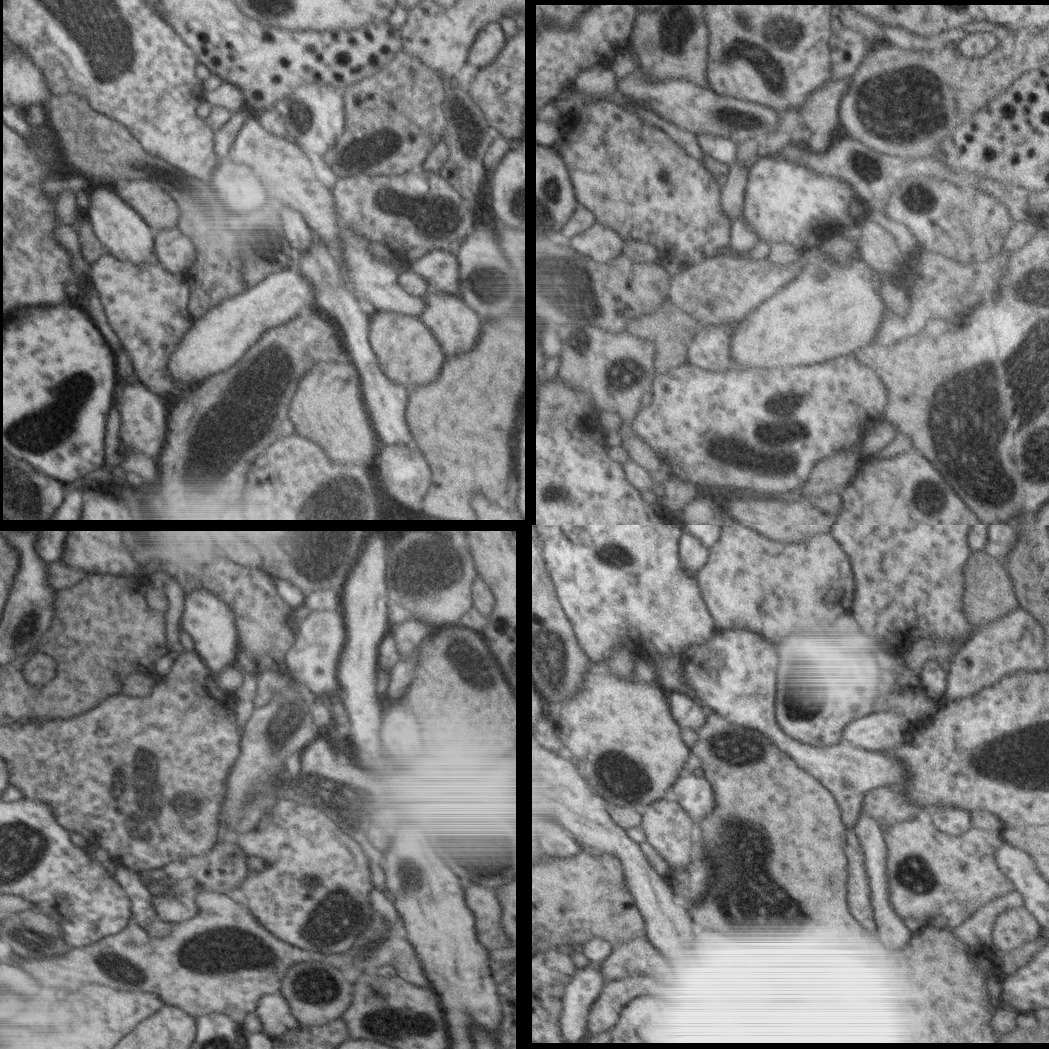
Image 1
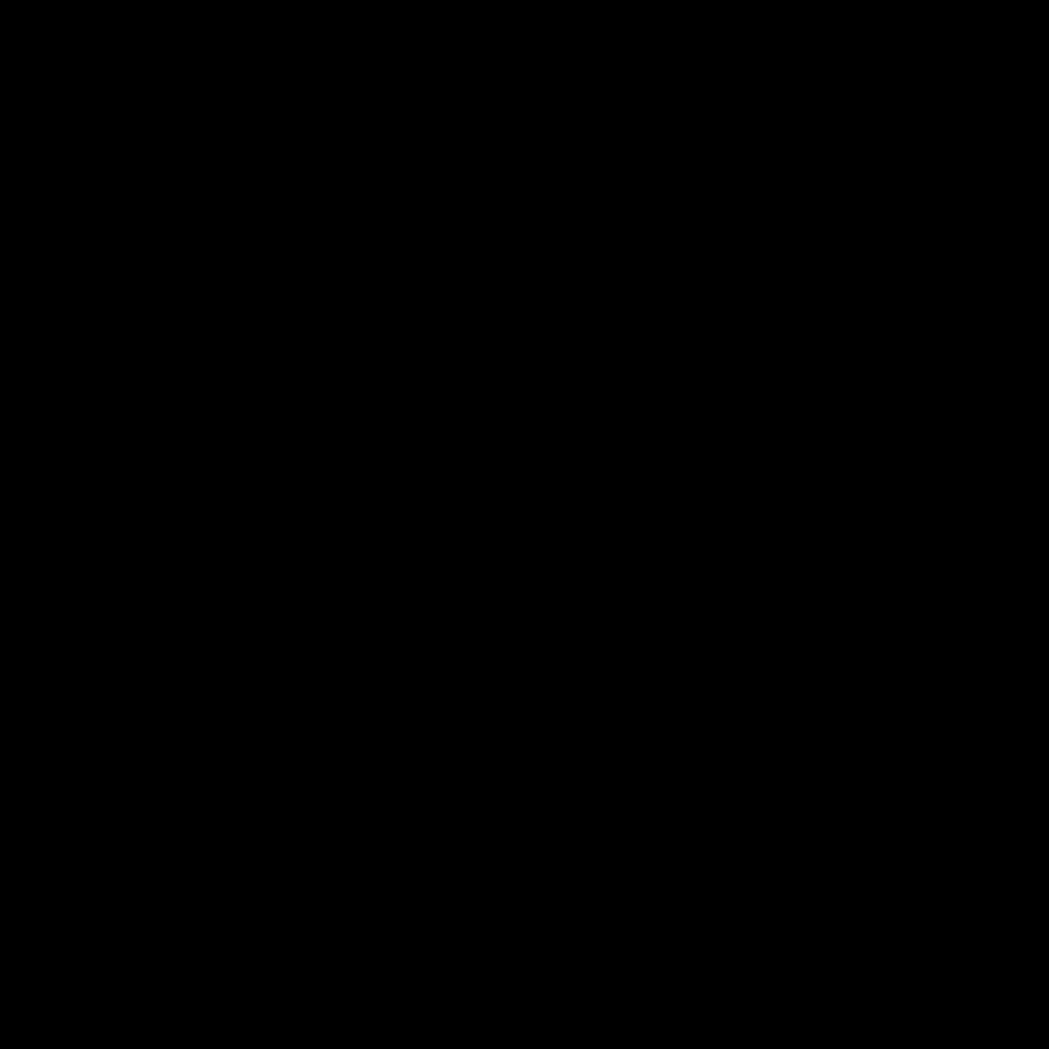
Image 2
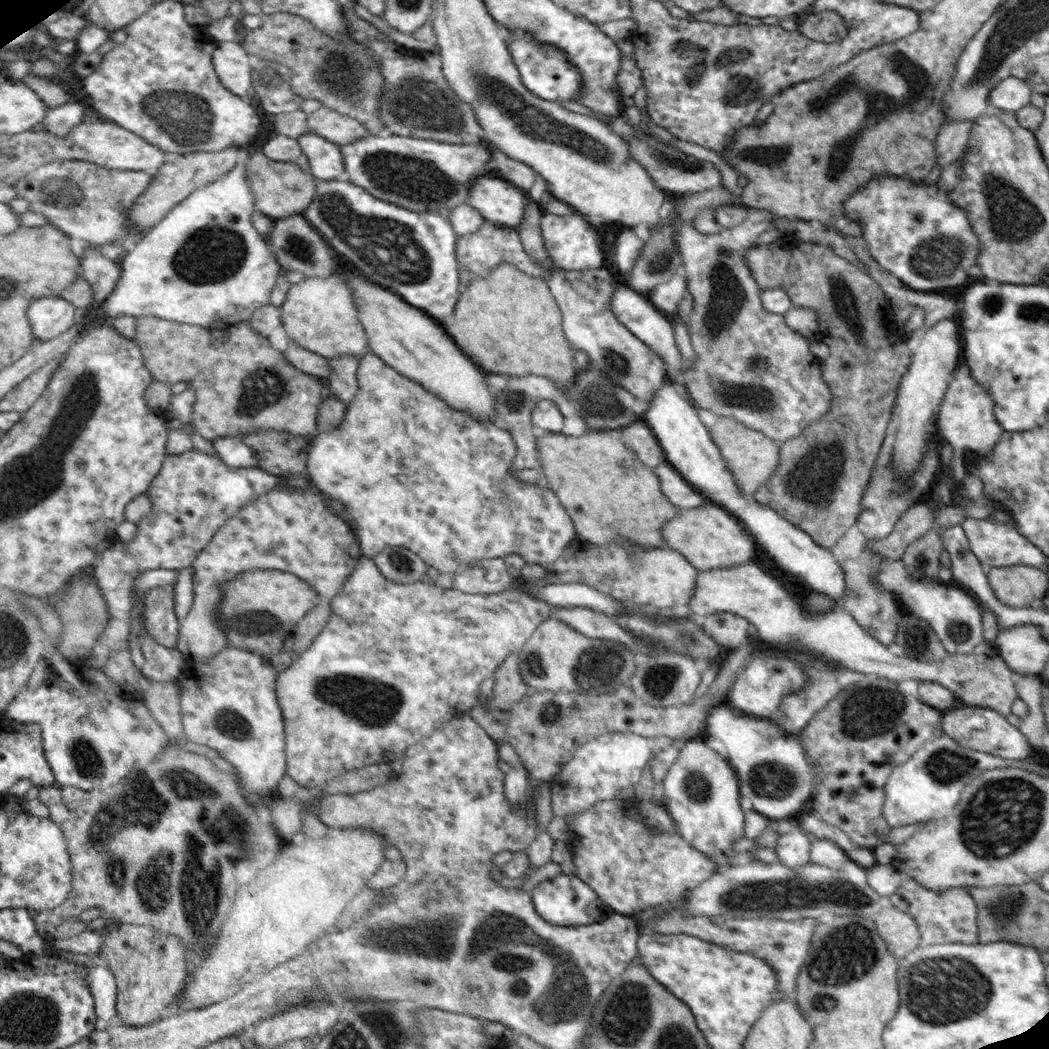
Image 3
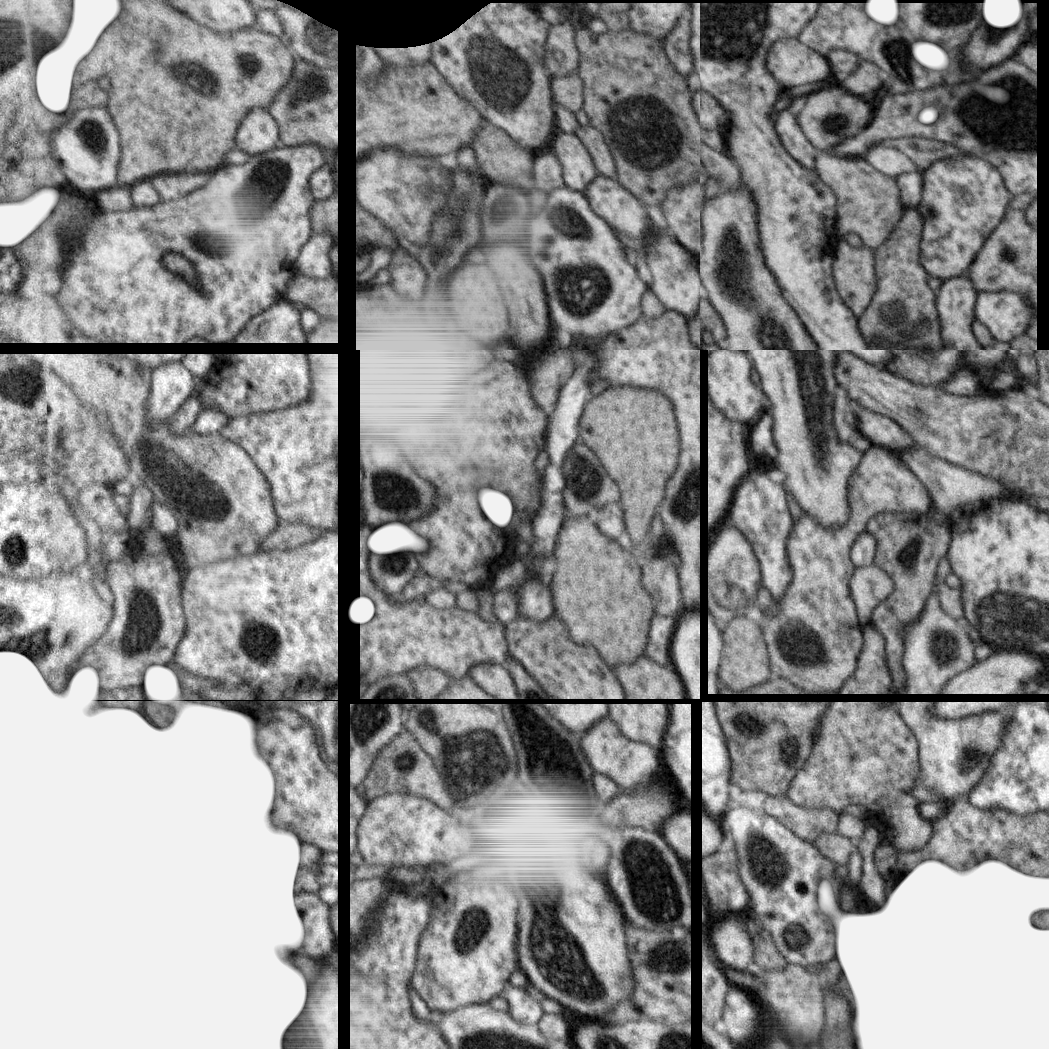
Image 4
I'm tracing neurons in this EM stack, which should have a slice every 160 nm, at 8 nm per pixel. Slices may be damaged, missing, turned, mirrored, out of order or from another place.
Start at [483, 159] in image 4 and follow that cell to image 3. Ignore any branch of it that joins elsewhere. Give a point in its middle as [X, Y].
[280, 189]

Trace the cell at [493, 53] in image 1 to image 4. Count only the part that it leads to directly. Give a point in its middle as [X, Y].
[523, 1008]

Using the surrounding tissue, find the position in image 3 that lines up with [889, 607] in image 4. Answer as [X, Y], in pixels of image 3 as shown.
[829, 319]

